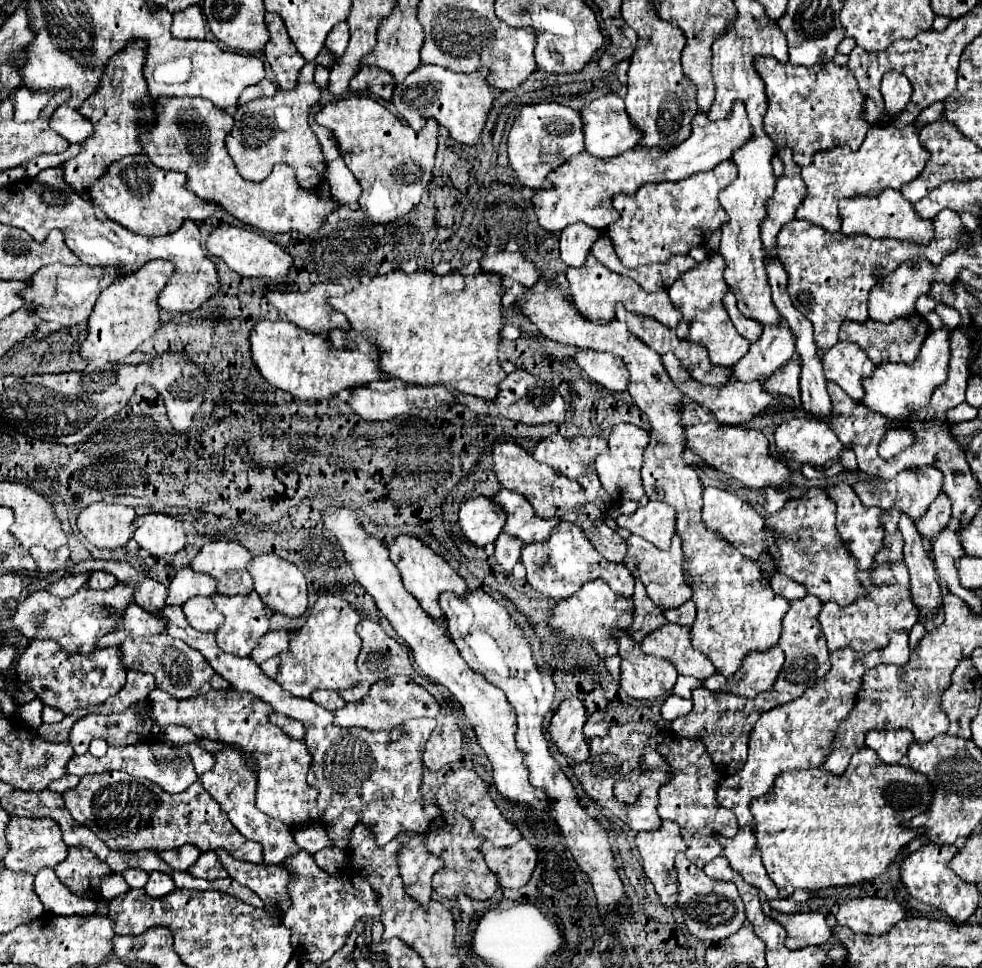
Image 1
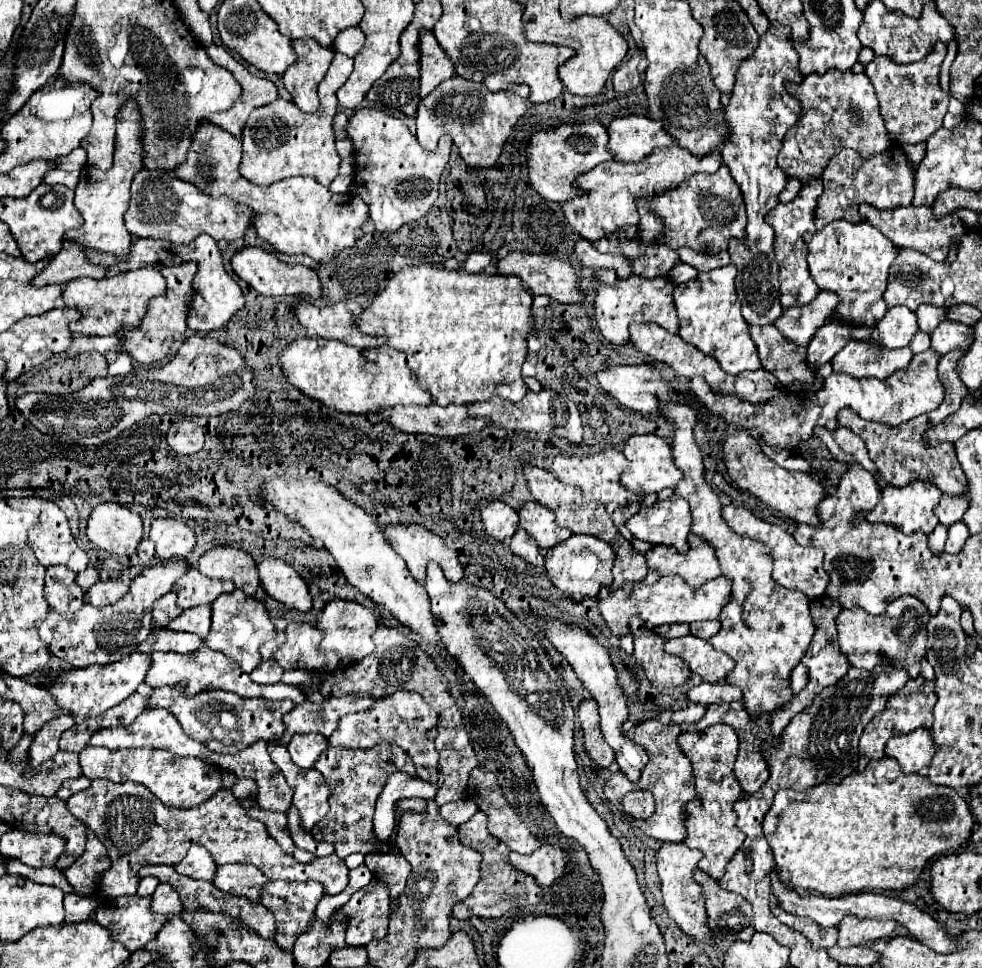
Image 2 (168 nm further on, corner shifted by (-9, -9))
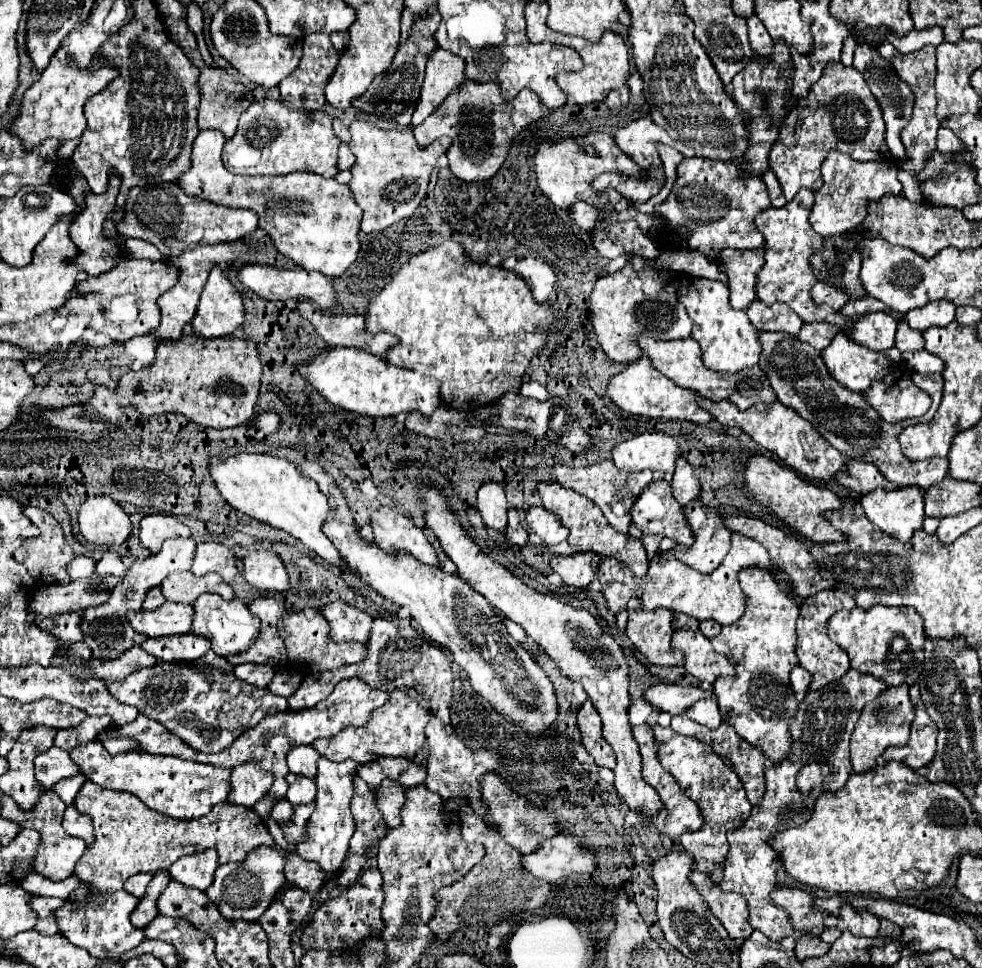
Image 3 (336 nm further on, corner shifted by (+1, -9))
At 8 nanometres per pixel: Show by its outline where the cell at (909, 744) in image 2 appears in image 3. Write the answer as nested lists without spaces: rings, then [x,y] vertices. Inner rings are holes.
[[[913,683],[909,687],[913,703],[915,703],[915,719],[911,723],[911,737],[905,747],[889,747],[889,751],[883,753],[885,761],[899,761],[907,765],[909,769],[917,771],[925,767],[933,755],[935,755],[935,737],[937,737],[937,725],[929,719],[921,697],[919,697],[919,687]]]

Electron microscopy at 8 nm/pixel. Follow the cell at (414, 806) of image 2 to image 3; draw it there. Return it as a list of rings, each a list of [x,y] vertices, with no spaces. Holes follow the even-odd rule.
[[[385,781],[383,787],[377,793],[377,809],[381,811],[387,827],[399,827],[401,825],[401,807],[405,803],[405,793],[397,783]]]

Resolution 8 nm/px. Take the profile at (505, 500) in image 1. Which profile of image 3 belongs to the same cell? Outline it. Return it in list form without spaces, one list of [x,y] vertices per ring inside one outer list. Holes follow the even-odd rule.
[[[539,505],[531,507],[525,513],[525,521],[527,521],[527,529],[533,535],[537,535],[541,539],[541,543],[547,547],[555,547],[555,545],[563,543],[569,535],[569,531],[557,521],[557,517]]]

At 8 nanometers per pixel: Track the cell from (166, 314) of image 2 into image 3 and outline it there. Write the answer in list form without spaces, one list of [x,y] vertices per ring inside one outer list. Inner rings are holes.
[[[219,243],[219,245],[211,245],[211,247],[197,245],[197,247],[181,253],[177,259],[167,259],[169,265],[173,265],[181,271],[181,279],[177,281],[175,287],[171,287],[167,293],[163,293],[157,299],[157,305],[161,309],[161,325],[157,327],[157,331],[151,331],[149,335],[155,337],[159,343],[165,339],[179,339],[183,325],[195,317],[197,303],[199,303],[199,297],[201,297],[201,291],[205,287],[205,281],[209,277],[211,267],[215,263],[217,265],[231,265],[233,261],[237,261],[237,251],[231,247],[231,243]]]

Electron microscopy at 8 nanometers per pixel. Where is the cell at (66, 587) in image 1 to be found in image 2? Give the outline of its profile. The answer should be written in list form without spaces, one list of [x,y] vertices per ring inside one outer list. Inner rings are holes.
[[[89,566],[89,569],[77,574],[77,583],[80,587],[83,587],[83,591],[87,591],[91,585],[95,585],[100,580],[100,574],[93,566]]]

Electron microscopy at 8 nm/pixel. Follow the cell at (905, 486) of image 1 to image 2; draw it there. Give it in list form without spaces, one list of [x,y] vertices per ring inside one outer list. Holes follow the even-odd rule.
[[[909,483],[907,487],[893,487],[887,485],[881,491],[881,499],[877,503],[877,507],[873,511],[869,511],[865,515],[865,519],[869,523],[887,523],[897,527],[899,531],[903,531],[905,535],[913,535],[915,531],[923,531],[923,533],[931,533],[935,529],[935,525],[939,523],[939,519],[935,519],[933,507],[939,503],[941,491],[937,487],[931,487],[931,483]]]

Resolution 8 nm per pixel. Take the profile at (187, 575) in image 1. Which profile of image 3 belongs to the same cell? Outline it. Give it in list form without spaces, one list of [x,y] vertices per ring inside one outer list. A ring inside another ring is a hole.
[[[181,571],[181,573],[171,573],[169,577],[163,579],[161,591],[167,601],[173,603],[193,603],[199,595],[203,593],[217,593],[223,599],[233,599],[233,589],[217,575],[193,575],[191,571]]]

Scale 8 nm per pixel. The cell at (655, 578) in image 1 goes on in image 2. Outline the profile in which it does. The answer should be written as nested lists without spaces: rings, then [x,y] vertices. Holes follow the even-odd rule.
[[[689,535],[689,551],[679,553],[673,547],[657,545],[647,555],[647,565],[661,571],[661,575],[677,573],[681,575],[691,587],[701,587],[703,583],[721,575],[719,561],[715,549],[709,541],[701,539],[699,535]]]

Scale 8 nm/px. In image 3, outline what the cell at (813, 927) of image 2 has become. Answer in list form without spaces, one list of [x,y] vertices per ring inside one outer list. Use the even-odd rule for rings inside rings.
[[[775,889],[771,893],[775,907],[783,907],[789,913],[789,923],[795,931],[813,935],[823,933],[823,913],[813,909],[813,897],[801,889]]]

